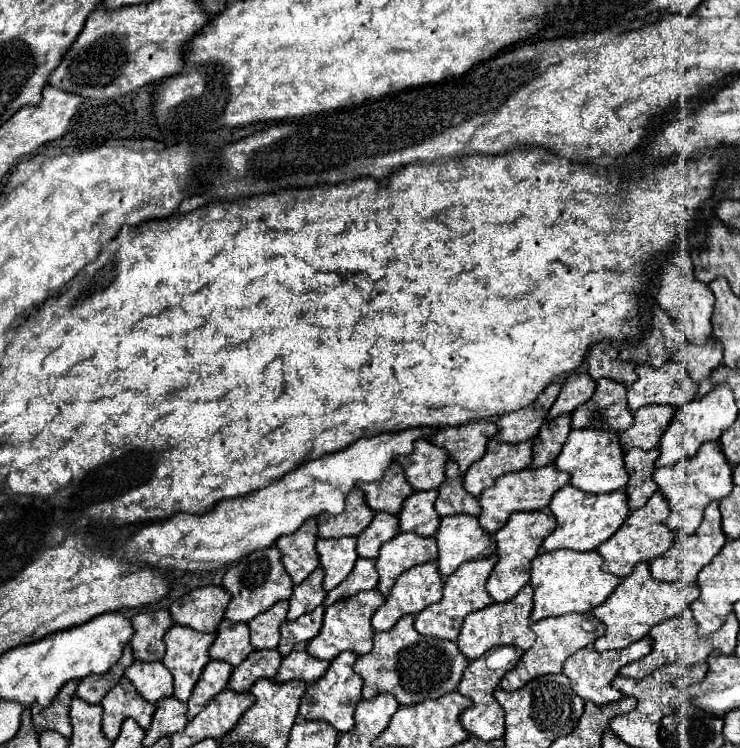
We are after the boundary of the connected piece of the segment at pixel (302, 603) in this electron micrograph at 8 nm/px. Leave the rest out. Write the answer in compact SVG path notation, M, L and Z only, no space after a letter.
M318 567L306 581L302 581L300 585L294 587L294 593L290 595L290 609L286 615L286 621L294 621L304 613L314 611L318 605L322 605L326 591L322 589L322 577L324 571Z

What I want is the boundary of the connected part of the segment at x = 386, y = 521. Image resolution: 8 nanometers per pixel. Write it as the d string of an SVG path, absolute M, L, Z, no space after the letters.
M376 513L372 523L356 537L358 557L378 557L380 547L398 533L398 517L390 513Z

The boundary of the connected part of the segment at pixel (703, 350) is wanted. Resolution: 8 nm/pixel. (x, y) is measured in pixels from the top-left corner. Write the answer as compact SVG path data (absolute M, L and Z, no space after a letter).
M716 339L708 341L704 347L696 347L692 343L682 343L674 357L674 361L682 363L692 381L700 383L712 375L722 365L722 349Z

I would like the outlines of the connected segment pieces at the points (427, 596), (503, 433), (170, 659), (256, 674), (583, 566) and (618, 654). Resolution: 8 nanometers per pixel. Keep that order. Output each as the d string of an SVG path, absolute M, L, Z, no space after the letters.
M436 561L402 573L386 597L386 603L372 615L374 631L388 631L400 617L420 613L428 605L440 601L442 585L444 581L438 575Z
M556 381L556 383L548 385L548 389L530 407L524 407L520 411L514 411L514 413L508 413L508 415L502 415L496 421L496 427L498 427L498 433L494 435L496 441L522 443L522 441L534 439L540 425L544 423L550 407L554 405L556 397L560 395L560 389L562 389L562 383Z
M172 625L166 635L166 655L162 663L174 677L174 697L182 703L188 701L194 683L198 681L204 665L210 661L208 647L214 641L214 633L198 633L194 629Z
M278 649L252 651L244 659L244 663L234 667L230 681L228 681L228 689L236 693L246 693L254 685L254 681L262 677L272 679L274 673L280 669L280 661L282 661L282 655L278 653Z
M552 551L534 557L530 567L530 585L534 589L534 609L530 619L540 621L564 613L586 613L602 605L620 579L602 571L602 557L596 551Z
M644 637L636 643L632 643L630 647L626 649L620 649L620 651L604 651L604 653L598 653L594 651L592 647L586 647L578 653L574 653L572 657L568 657L568 661L564 663L564 675L570 679L570 687L574 689L576 695L580 695L584 701L592 701L594 705L608 705L608 703L616 703L622 699L622 693L616 691L612 687L612 679L618 675L618 671L636 661L636 659L642 659L644 655L650 653L652 649L652 639L650 637Z

